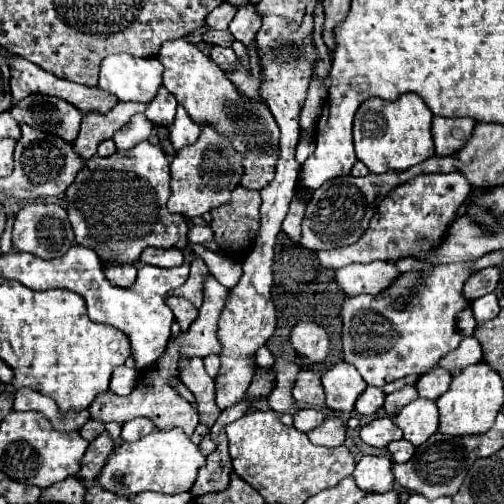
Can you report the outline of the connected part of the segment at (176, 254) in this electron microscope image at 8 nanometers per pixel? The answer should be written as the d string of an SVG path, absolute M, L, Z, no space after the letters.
M168 248L168 250L144 250L140 262L144 264L154 264L160 268L172 268L172 266L182 266L184 256L182 250L178 248Z

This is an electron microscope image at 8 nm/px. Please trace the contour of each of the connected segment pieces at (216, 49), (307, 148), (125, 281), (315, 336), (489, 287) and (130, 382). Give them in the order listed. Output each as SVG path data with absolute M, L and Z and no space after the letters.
M212 46L210 58L212 58L218 66L230 66L230 64L236 62L234 50L232 50L232 48L222 48L222 46Z
M302 134L300 136L300 142L298 142L298 146L296 146L296 162L302 166L304 162L306 162L306 158L314 152L314 148L316 148L316 144L314 144L314 138L306 138L306 134Z
M106 264L104 266L104 272L106 272L106 278L110 280L112 286L118 286L118 288L130 288L136 280L136 266L134 264Z
M300 322L292 328L290 342L294 350L306 356L310 362L322 362L328 354L328 336L324 328L314 322Z
M490 266L490 268L484 268L484 270L478 270L474 272L468 280L466 280L466 286L464 286L464 296L468 300L476 300L488 292L494 292L496 284L500 282L500 274L502 270L498 266Z
M116 366L114 372L112 372L112 380L110 380L110 390L120 394L120 396L126 396L132 392L132 388L136 386L136 376L138 372L134 368L128 368L128 366Z

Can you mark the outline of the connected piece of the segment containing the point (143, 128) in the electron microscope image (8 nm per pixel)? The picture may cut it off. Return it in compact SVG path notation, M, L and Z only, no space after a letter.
M134 114L130 118L130 122L122 130L118 130L114 134L112 140L116 142L116 148L118 150L130 150L138 142L148 140L148 136L152 134L152 128L154 128L154 124L144 114Z

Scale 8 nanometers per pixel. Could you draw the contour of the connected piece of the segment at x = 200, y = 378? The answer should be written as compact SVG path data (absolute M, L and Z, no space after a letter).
M186 356L180 358L180 380L196 398L200 422L210 428L218 420L222 410L216 406L214 378L210 378L208 372L204 370L203 359L186 358Z

